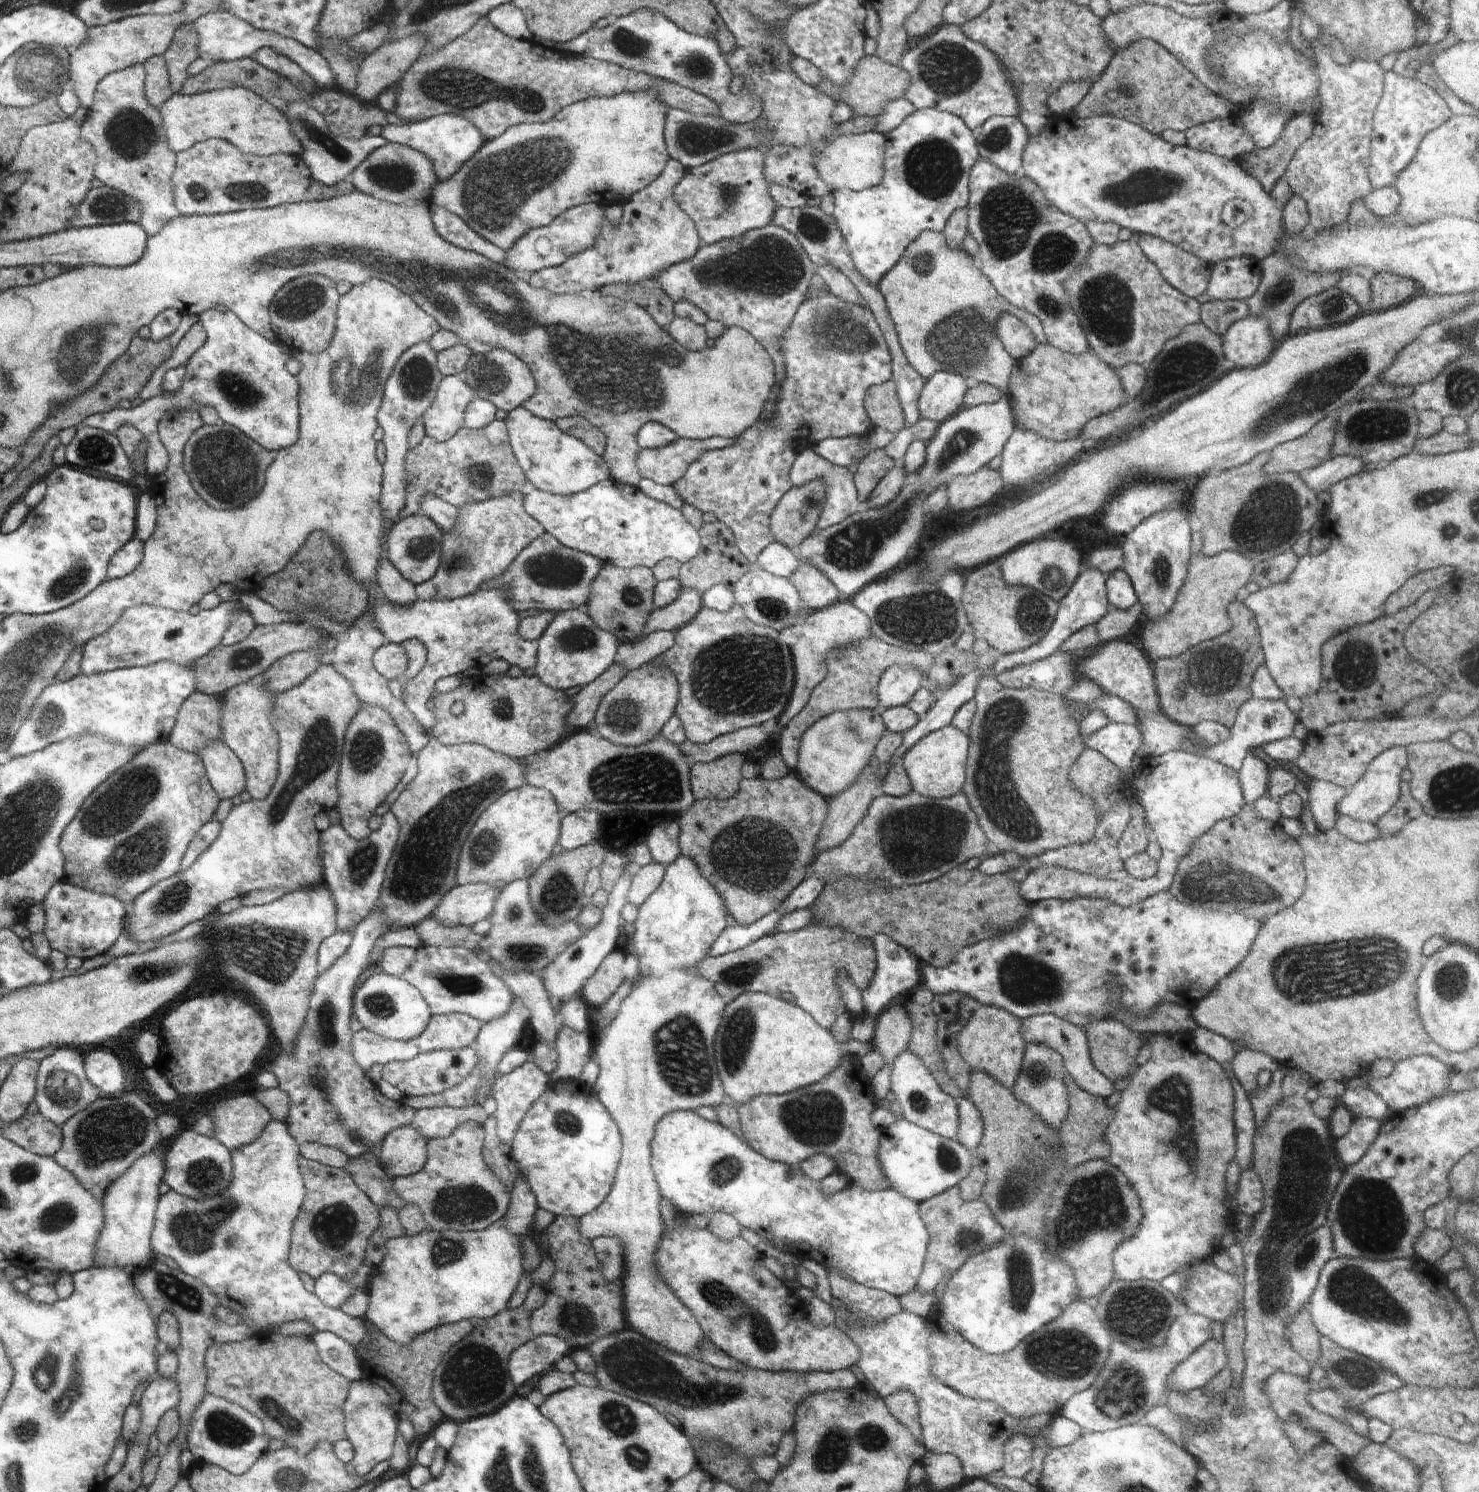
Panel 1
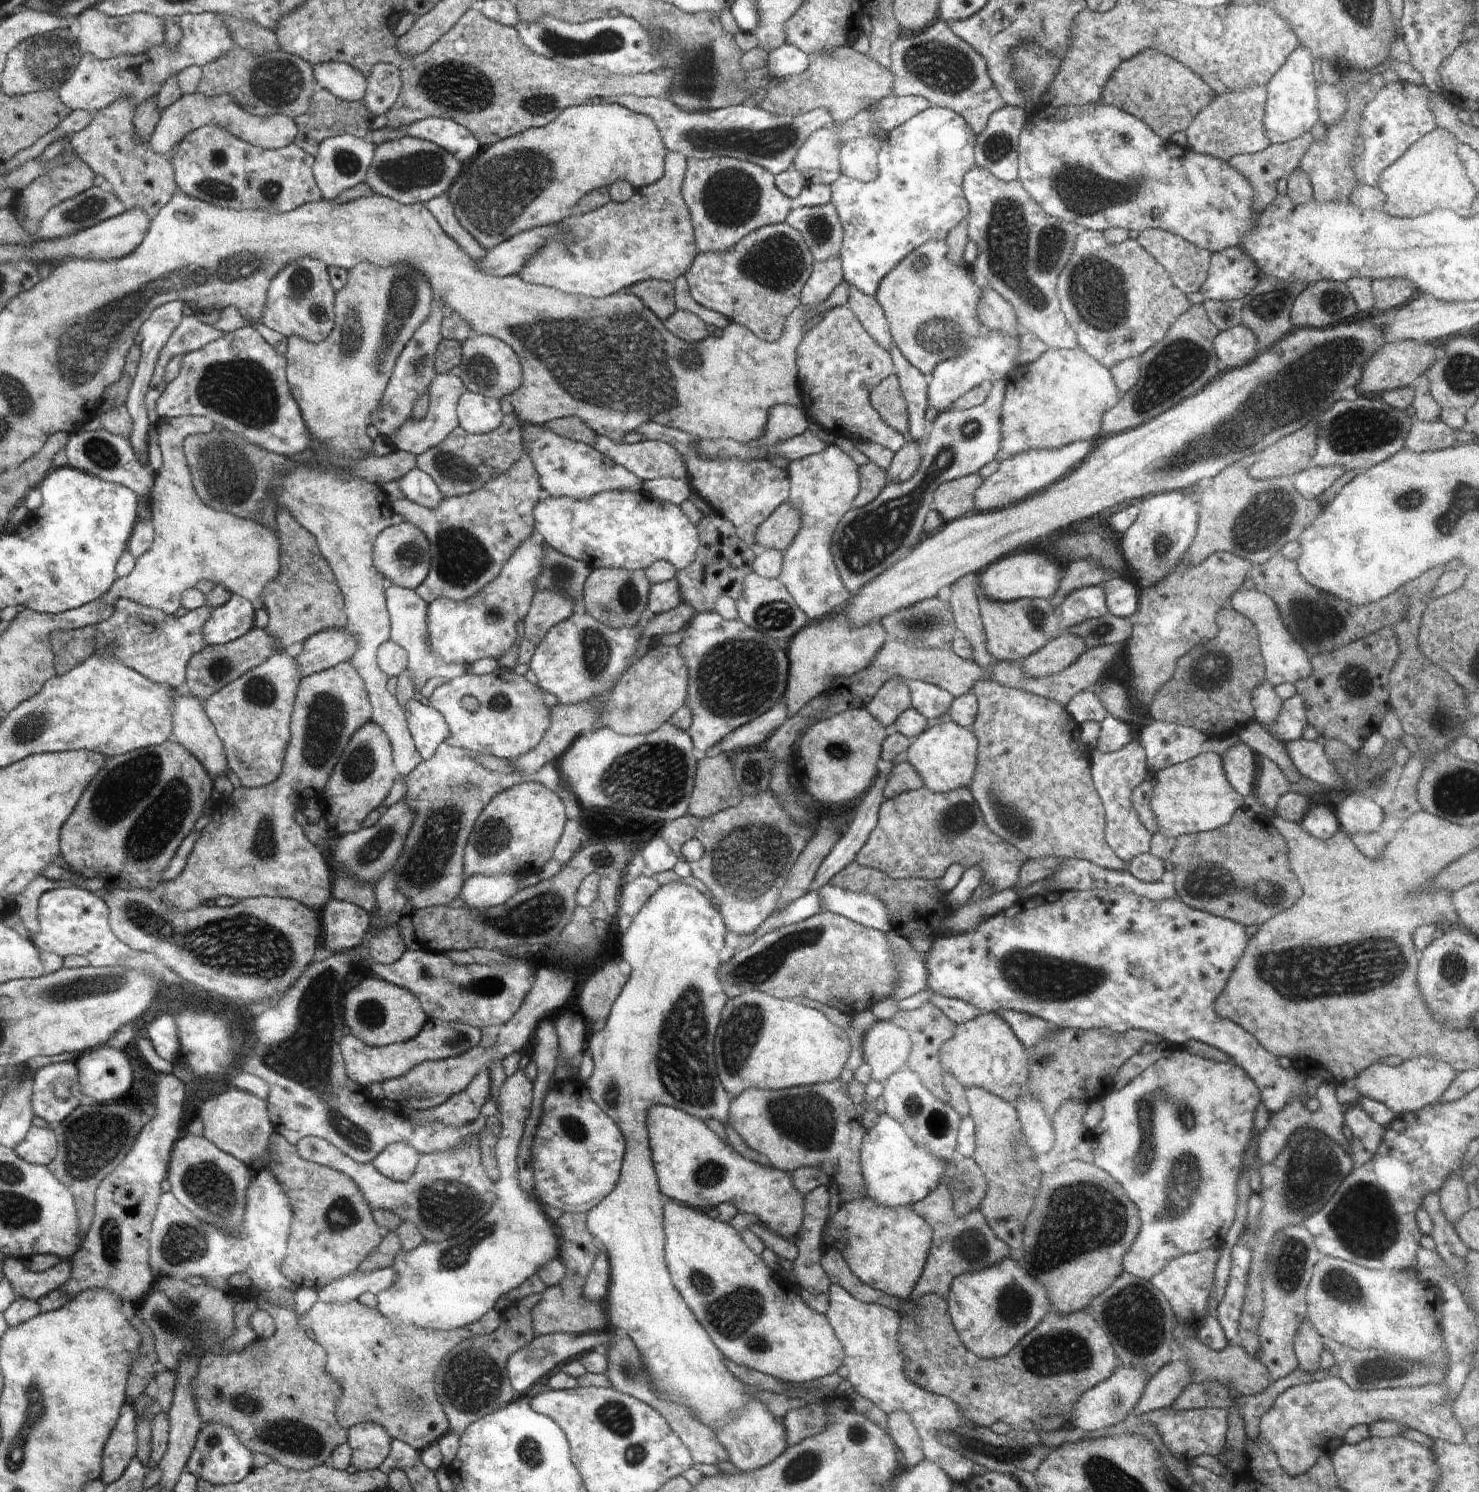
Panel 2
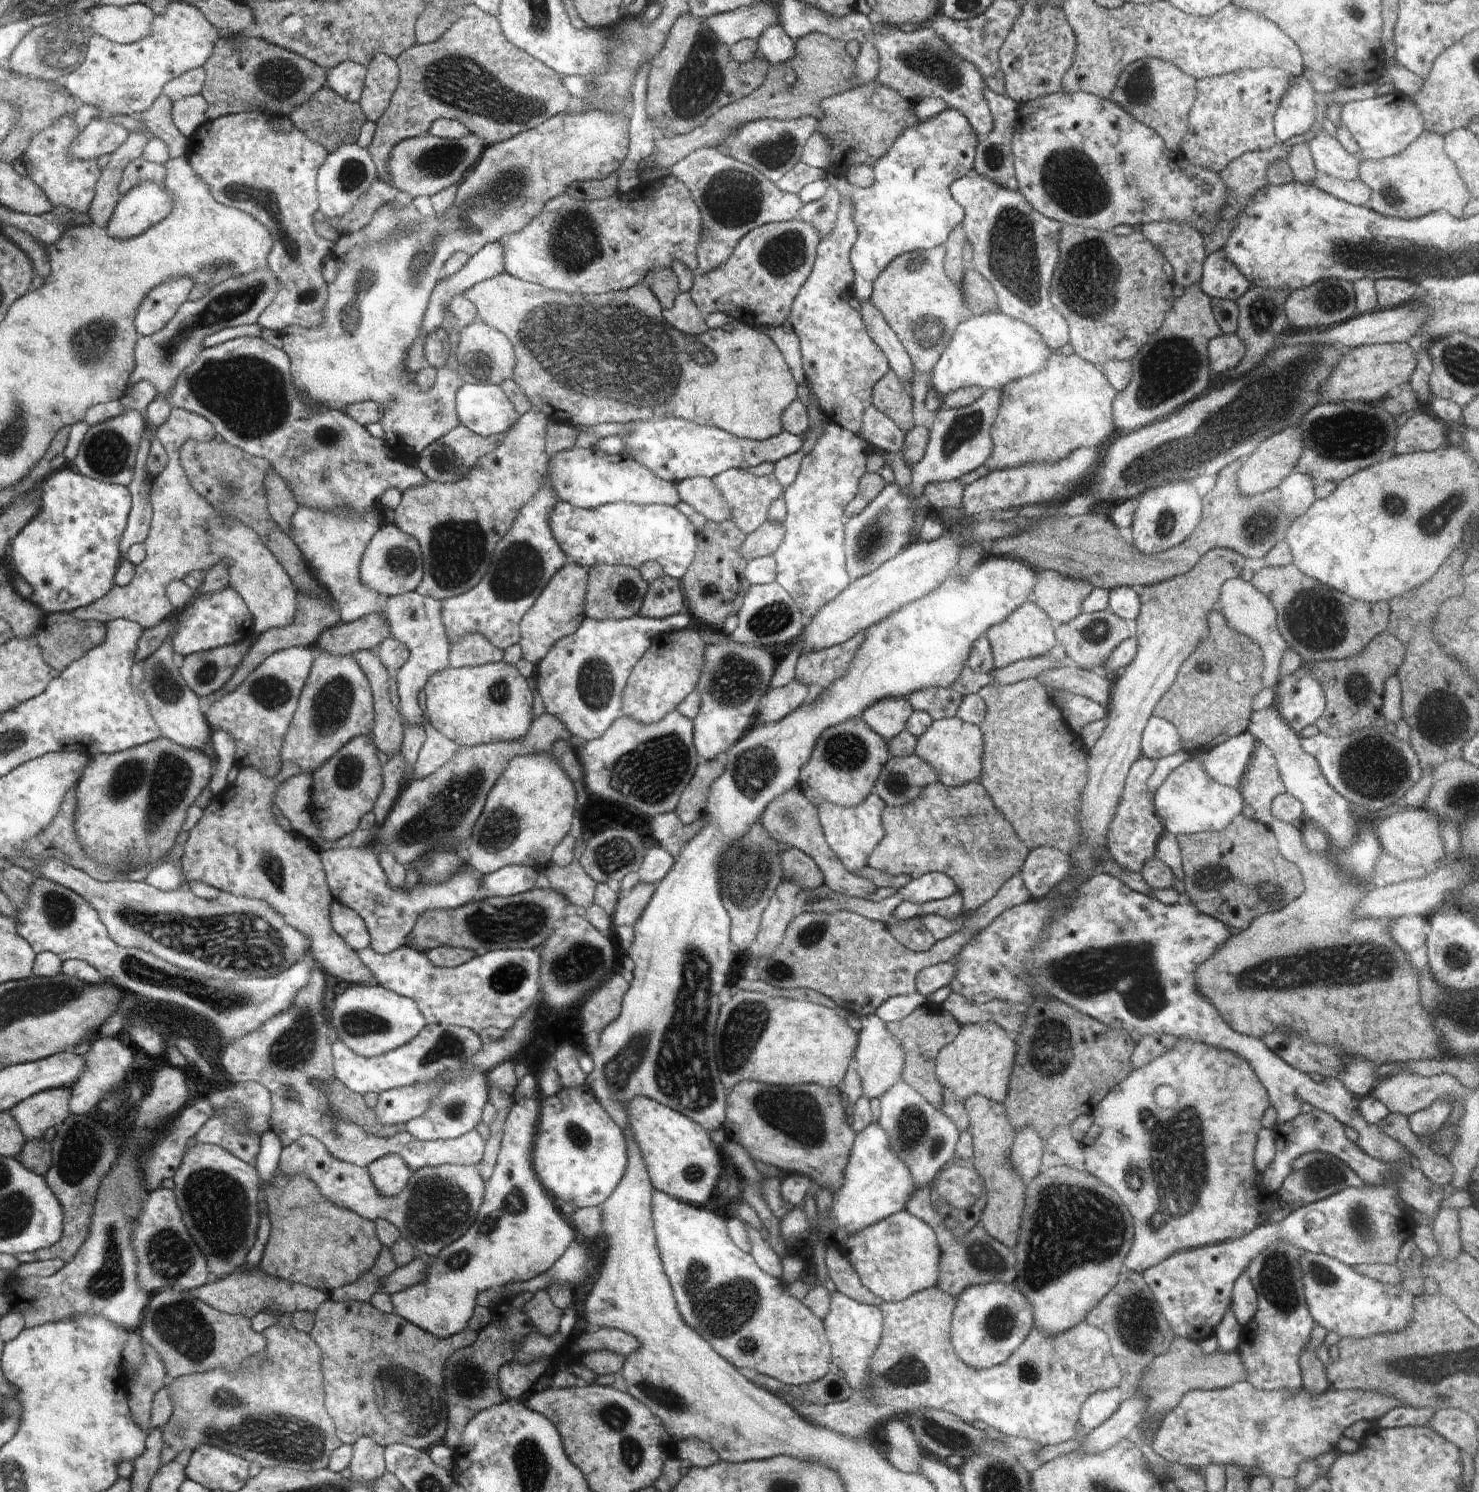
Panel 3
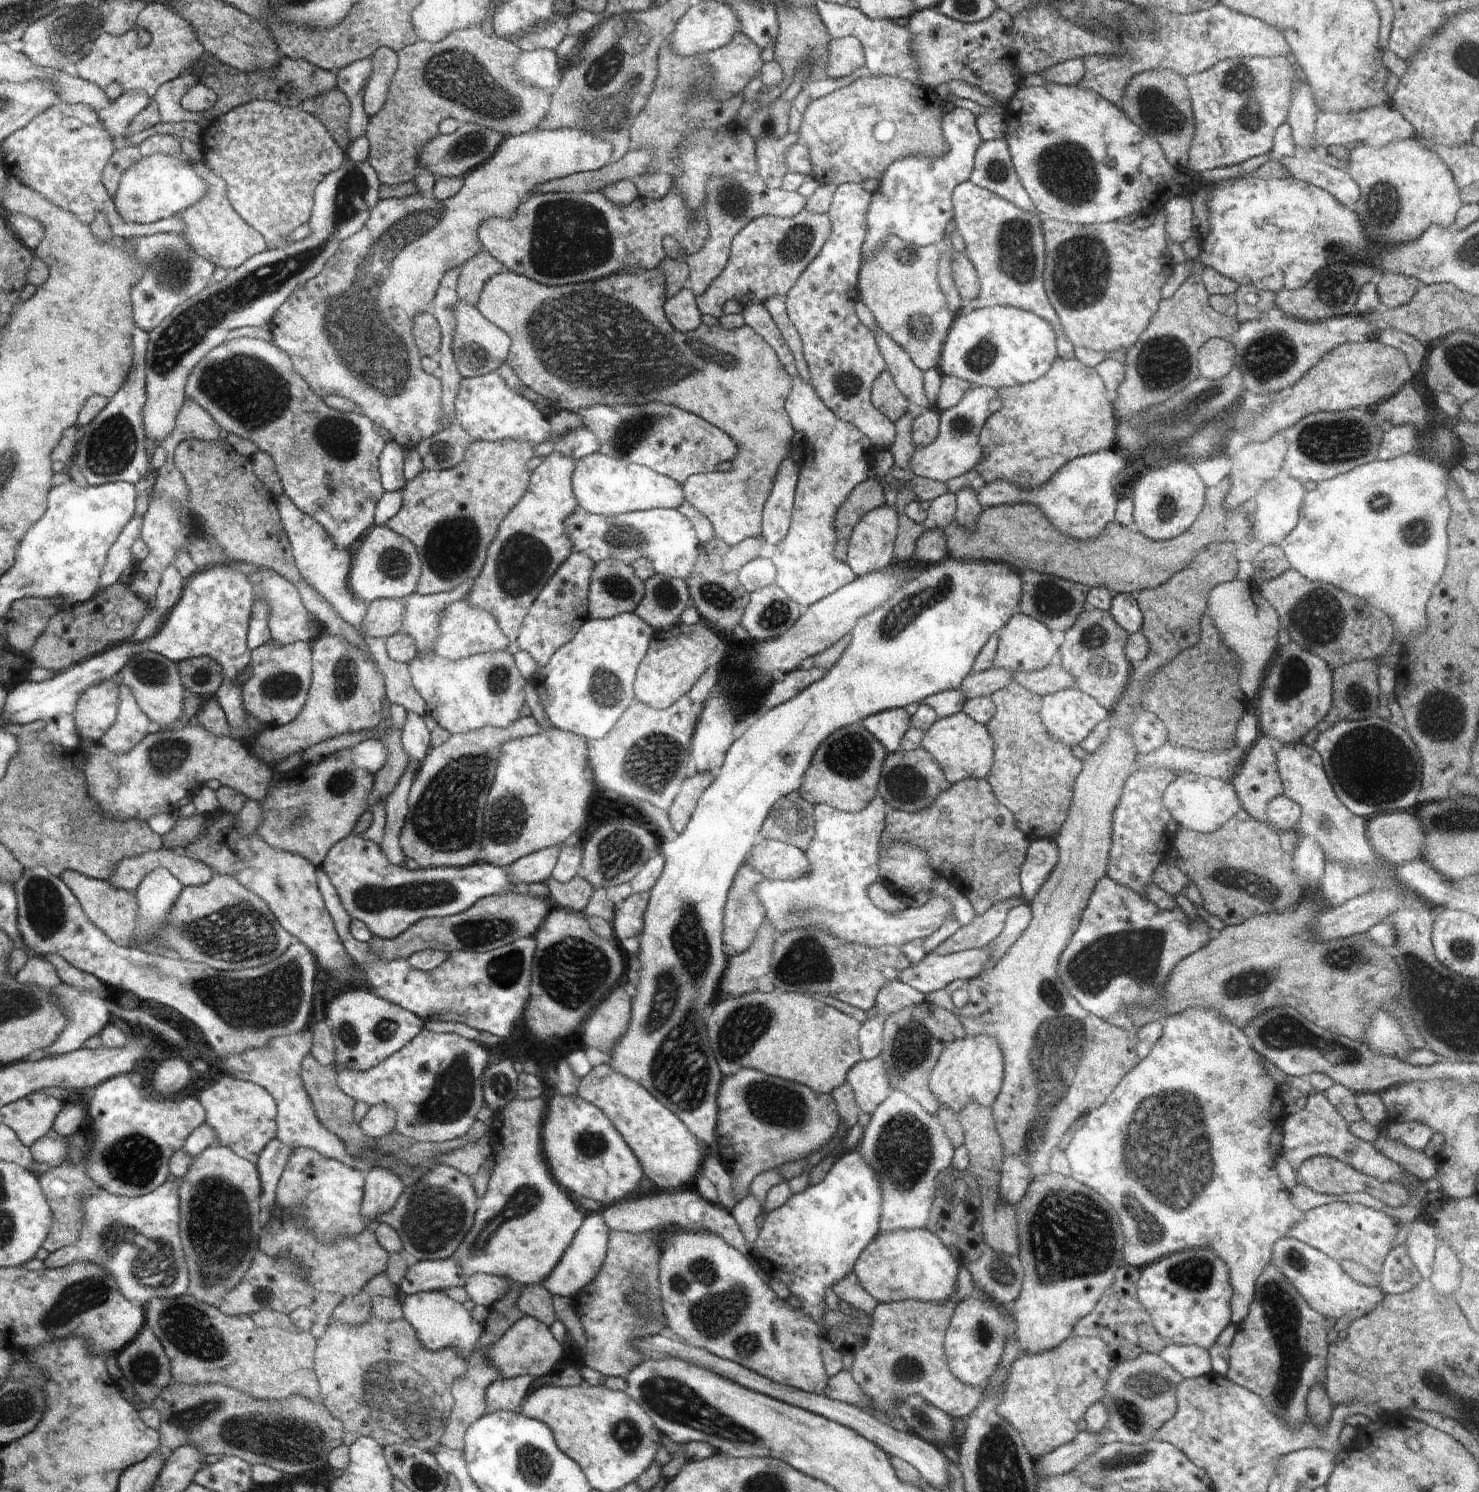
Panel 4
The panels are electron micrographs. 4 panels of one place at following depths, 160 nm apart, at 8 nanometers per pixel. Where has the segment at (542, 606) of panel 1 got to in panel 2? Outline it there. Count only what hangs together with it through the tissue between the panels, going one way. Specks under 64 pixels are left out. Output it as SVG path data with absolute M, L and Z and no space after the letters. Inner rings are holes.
M546 544L543 546L542 568L535 580L534 595L542 590L562 593L574 601L574 613L584 613L582 593L592 571L588 563L566 556Z

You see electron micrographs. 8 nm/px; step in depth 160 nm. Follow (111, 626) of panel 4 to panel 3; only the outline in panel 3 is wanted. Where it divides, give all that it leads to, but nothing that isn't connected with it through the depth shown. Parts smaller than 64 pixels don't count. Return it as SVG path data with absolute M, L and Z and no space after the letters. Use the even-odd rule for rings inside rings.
M71 612L45 614L42 626L37 630L37 642L41 646L42 660L55 670L65 670L70 664L79 660L92 648L100 646L107 636L107 624L96 620L86 620L81 623Z

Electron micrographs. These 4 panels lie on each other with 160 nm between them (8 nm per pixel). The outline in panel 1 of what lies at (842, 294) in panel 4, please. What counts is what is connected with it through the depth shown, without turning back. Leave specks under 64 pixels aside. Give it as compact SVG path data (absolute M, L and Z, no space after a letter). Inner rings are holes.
M816 274L811 280L811 285L806 291L802 304L800 304L797 308L796 314L791 318L791 323L783 332L781 342L781 352L785 357L786 376L778 386L781 391L782 400L780 400L780 404L778 404L778 409L775 410L775 418L769 417L768 413L763 412L761 417L748 430L745 430L738 438L735 438L735 443L732 446L706 451L696 462L693 462L687 468L684 476L679 478L672 485L676 494L678 494L684 503L688 503L690 506L701 510L703 513L712 512L712 514L716 514L717 520L724 523L733 532L738 550L740 550L740 552L749 560L753 567L756 566L758 555L762 552L762 550L775 541L773 532L770 528L771 514L773 513L774 508L776 508L778 501L782 498L782 495L786 494L786 492L793 487L789 477L789 472L791 466L794 464L796 455L798 454L798 448L795 449L795 446L792 445L792 443L801 442L803 446L810 448L812 445L816 445L817 442L824 441L830 437L847 437L850 435L866 436L870 434L874 426L870 418L868 418L865 409L866 391L871 386L893 380L892 357L883 332L877 323L877 318L872 314L868 307L862 307L860 305L855 305L854 303L849 303L848 301L843 301L835 294L832 294L828 289L824 288L819 276Z

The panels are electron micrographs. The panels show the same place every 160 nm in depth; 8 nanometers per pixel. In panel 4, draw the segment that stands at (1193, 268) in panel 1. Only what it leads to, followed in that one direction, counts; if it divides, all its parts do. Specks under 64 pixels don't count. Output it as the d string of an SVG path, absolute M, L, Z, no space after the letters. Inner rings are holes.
M1188 196L1172 197L1163 208L1166 216L1166 232L1177 244L1184 244L1192 237L1191 232L1194 226L1193 204Z

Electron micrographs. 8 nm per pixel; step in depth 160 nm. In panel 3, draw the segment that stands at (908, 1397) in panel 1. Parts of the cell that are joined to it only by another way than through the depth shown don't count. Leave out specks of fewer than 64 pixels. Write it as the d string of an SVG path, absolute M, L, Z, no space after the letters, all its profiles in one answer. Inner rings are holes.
M903 1419L886 1422L886 1441L890 1446L886 1459L891 1466L904 1474L918 1474L920 1466L920 1444Z

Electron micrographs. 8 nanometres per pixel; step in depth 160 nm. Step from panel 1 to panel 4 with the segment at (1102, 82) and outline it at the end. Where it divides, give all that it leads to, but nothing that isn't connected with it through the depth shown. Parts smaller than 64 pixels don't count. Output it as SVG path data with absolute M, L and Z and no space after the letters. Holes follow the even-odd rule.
M1142 71L1126 83L1121 98L1124 114L1154 138L1165 157L1179 169L1187 166L1190 143L1195 131L1195 116L1192 114L1188 94L1185 77L1181 74L1174 71Z

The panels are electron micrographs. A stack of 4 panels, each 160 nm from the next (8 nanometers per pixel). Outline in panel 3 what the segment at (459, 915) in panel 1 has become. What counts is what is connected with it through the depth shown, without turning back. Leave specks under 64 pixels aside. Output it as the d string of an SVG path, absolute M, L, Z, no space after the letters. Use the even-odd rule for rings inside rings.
M509 865L494 873L478 874L482 880L482 888L486 897L501 897L518 895L535 888L538 872L530 866Z

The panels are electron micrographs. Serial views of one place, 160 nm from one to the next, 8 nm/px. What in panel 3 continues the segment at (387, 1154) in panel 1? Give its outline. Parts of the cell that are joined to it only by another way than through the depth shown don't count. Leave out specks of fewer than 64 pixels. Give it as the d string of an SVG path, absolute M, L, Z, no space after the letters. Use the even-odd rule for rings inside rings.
M390 1154L372 1162L367 1167L367 1172L370 1174L374 1188L384 1198L402 1193L413 1174L402 1162L402 1158L398 1158L396 1154Z

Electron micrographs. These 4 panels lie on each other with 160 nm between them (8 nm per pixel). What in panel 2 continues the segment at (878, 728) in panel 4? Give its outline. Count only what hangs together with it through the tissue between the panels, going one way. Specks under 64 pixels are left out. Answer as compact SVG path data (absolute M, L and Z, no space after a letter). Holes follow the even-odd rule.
M892 677L885 681L864 708L890 729L898 716L911 707L910 689L900 678Z

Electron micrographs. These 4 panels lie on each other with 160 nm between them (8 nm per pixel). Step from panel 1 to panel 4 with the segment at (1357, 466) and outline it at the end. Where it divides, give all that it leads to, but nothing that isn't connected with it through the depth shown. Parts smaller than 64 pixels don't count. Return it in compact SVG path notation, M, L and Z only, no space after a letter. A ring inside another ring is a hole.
M1280 472L1272 480L1265 482L1253 496L1254 502L1256 502L1256 514L1254 514L1252 532L1256 536L1256 540L1260 540L1260 542L1274 542L1274 544L1280 544L1281 546L1285 536L1298 522L1300 506L1304 502L1306 493L1307 491L1302 483L1286 474L1286 472Z

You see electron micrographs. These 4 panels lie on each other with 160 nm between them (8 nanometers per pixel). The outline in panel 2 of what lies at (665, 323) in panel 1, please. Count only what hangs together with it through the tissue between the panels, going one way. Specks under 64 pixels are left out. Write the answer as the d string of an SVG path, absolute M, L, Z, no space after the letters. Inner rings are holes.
M648 279L625 288L624 292L640 298L662 322L670 318L670 315L677 310L675 290L672 283Z

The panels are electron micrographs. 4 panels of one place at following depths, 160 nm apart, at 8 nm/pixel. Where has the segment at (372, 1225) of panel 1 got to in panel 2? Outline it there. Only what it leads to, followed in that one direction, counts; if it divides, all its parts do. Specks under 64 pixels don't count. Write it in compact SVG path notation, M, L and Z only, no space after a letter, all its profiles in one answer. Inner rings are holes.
M274 1133L269 1138L270 1162L273 1173L285 1188L294 1209L288 1252L281 1264L281 1273L297 1287L310 1287L320 1290L335 1278L358 1270L360 1263L382 1240L382 1230L372 1216L370 1208L357 1184L344 1173L304 1160L282 1135Z

